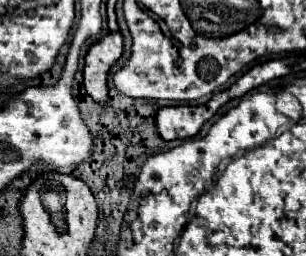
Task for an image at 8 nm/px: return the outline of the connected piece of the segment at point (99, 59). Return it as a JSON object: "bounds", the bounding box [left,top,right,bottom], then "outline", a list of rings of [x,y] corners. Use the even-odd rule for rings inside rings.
{"bounds":[83,38,123,102],"outline":[[[101,38],[85,54],[83,84],[87,94],[101,102],[107,100],[107,72],[115,60],[123,54],[123,38]]]}

